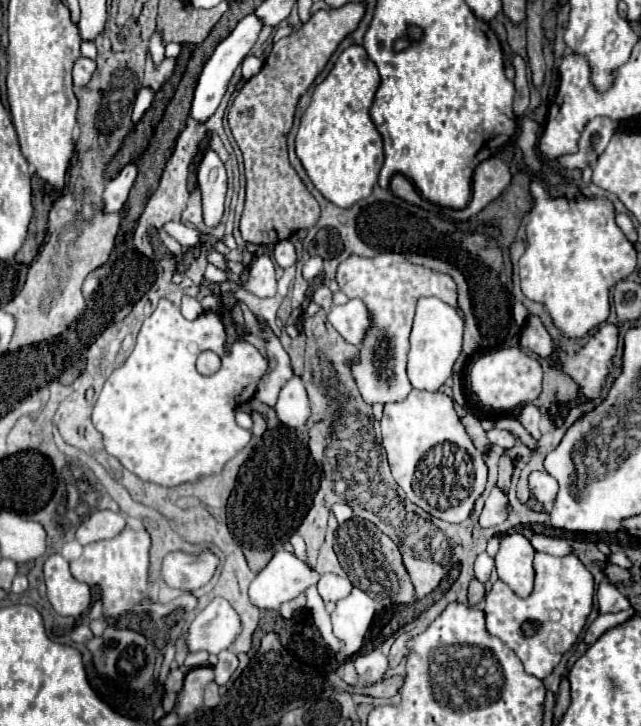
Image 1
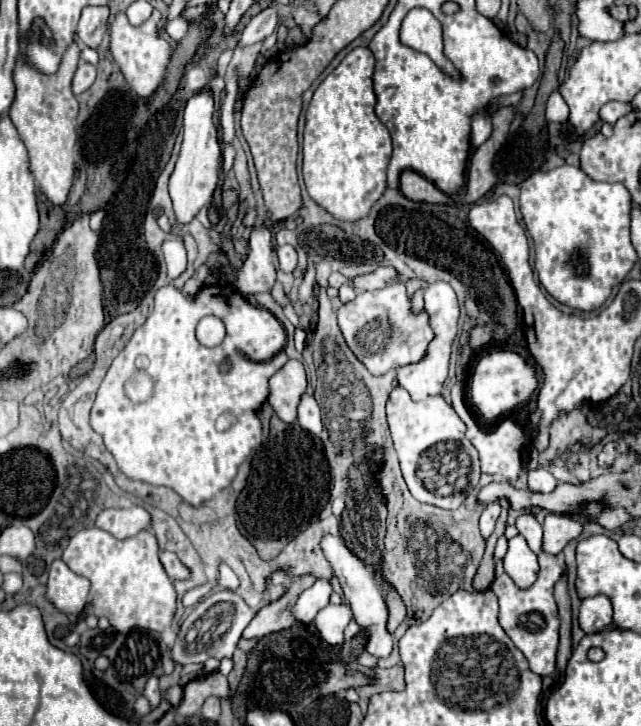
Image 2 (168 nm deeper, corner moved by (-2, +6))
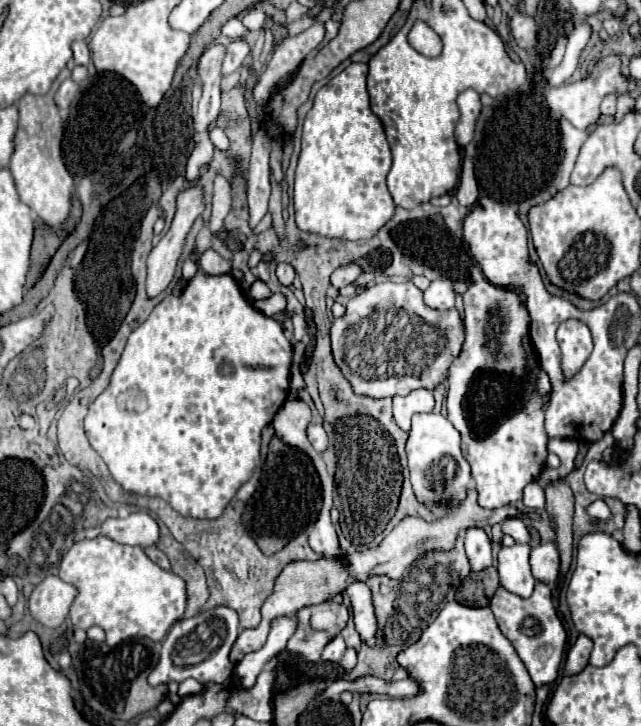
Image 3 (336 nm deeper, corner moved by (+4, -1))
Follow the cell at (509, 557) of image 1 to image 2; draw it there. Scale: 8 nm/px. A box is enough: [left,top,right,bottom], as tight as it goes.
[504,535,538,589]

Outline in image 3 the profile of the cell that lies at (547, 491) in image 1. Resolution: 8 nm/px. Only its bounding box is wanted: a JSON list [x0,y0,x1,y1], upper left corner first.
[524,480,544,510]

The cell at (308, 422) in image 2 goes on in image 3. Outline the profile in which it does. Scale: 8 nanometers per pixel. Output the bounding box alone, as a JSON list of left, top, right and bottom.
[306,424,328,452]

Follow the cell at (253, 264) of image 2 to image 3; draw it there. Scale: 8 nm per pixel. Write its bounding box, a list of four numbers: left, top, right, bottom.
[250,280,270,300]

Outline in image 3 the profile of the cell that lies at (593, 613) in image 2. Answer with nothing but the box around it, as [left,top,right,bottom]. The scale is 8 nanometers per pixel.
[566,634,592,674]

